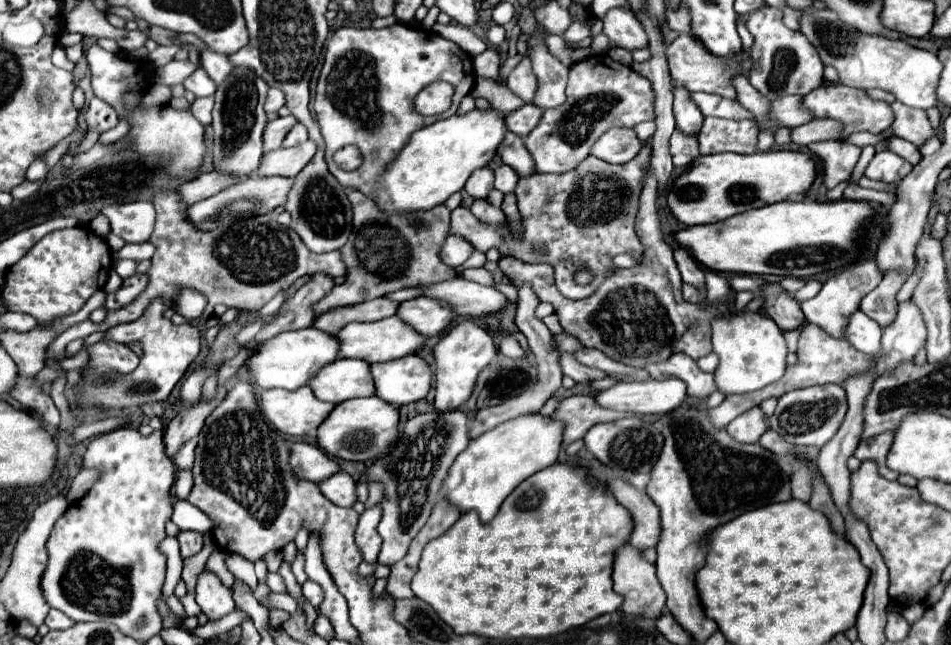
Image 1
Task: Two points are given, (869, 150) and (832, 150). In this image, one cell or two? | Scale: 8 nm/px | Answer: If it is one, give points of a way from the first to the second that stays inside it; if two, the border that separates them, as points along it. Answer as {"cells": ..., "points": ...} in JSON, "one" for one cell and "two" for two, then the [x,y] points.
{"cells":"two","points":[[848,182],[850,180],[850,176],[852,175],[852,172],[857,162],[859,161],[862,148]]}

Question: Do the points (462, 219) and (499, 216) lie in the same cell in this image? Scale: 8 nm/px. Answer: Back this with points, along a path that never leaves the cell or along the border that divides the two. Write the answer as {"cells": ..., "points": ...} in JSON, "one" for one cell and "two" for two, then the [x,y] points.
{"cells":"two","points":[[470,209],[471,213],[475,215],[475,217],[481,223],[488,224],[490,226],[495,226],[496,228],[500,228],[502,230]]}

